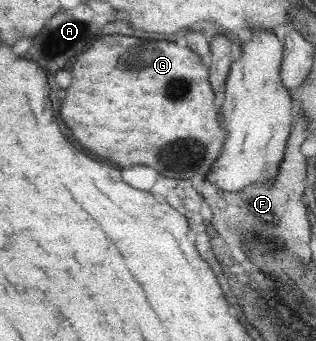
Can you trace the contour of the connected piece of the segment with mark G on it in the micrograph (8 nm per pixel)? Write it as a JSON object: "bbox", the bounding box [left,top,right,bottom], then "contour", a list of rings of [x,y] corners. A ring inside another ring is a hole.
{"bbox":[60,34,225,180],"contour":[[[101,34],[75,59],[76,63],[69,64],[72,83],[62,99],[60,119],[66,127],[70,127],[72,137],[80,145],[86,145],[86,149],[94,155],[116,163],[120,169],[148,165],[160,176],[184,180],[192,179],[196,173],[206,175],[220,155],[225,131],[218,109],[219,100],[208,81],[209,71],[202,64],[200,56],[186,46],[179,47],[175,41],[146,41],[134,36]]]}

